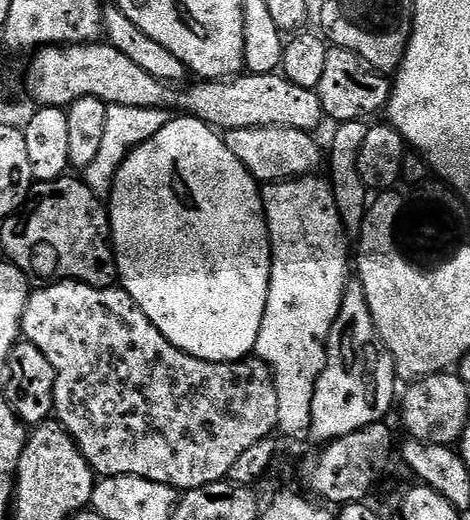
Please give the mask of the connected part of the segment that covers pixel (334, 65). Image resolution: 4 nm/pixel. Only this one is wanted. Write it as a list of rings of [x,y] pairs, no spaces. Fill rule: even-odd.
[[[330,46],[327,61],[323,68],[323,78],[317,86],[317,96],[323,105],[326,116],[334,119],[334,124],[356,123],[368,120],[368,115],[376,111],[384,112],[389,105],[391,83],[381,72],[373,70],[351,49]]]

